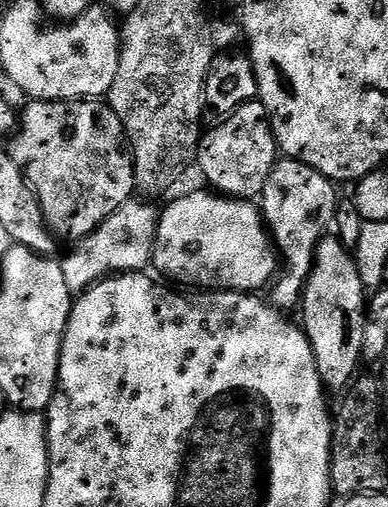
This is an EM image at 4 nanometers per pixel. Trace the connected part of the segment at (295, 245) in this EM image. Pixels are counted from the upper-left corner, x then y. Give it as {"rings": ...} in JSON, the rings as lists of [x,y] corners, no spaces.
{"rings":[[[290,159],[276,160],[273,171],[263,184],[263,220],[285,262],[269,296],[270,304],[280,311],[288,311],[294,305],[296,308],[302,302],[307,277],[315,264],[315,249],[319,246],[319,240],[328,232],[329,223],[334,222],[335,211],[339,207],[341,197],[335,194],[335,189],[336,186],[325,175],[305,163]]]}

